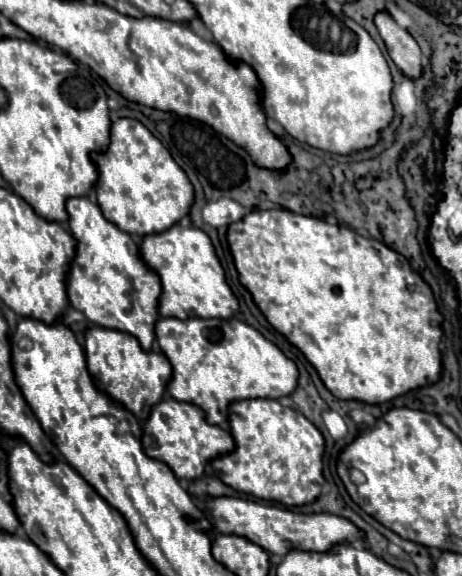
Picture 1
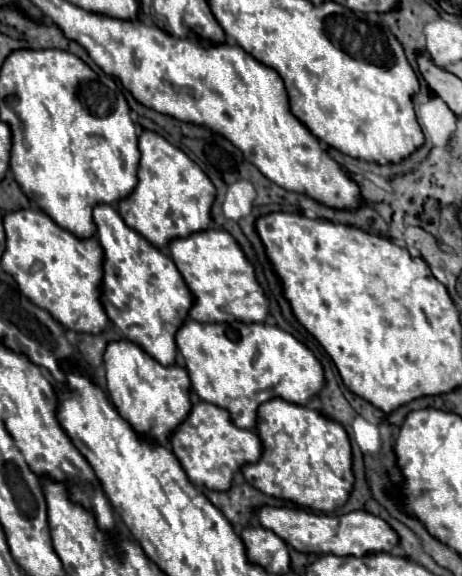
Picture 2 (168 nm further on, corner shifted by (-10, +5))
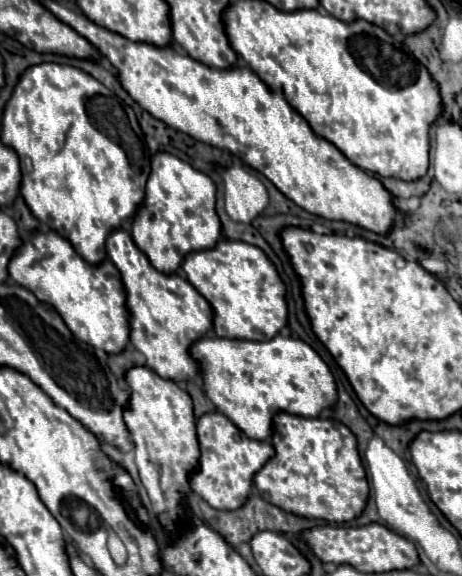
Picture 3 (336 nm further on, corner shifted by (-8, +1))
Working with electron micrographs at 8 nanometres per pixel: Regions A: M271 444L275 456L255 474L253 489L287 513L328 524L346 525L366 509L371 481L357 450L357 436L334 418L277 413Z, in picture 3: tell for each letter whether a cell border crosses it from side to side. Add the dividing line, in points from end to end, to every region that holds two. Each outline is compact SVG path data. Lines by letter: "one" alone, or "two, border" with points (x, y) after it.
A: one

